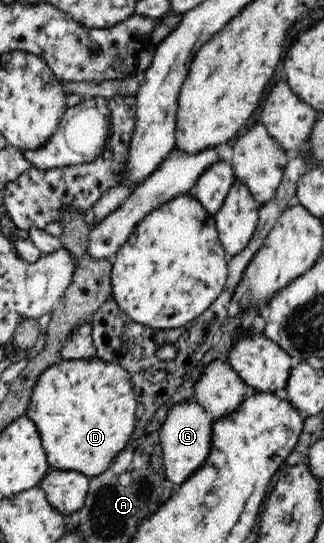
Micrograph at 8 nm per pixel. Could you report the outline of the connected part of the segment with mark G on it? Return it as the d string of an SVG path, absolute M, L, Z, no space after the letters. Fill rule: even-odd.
M180 403L168 411L168 417L160 428L160 441L166 476L175 488L198 473L208 459L212 449L214 423L212 416L197 403Z

